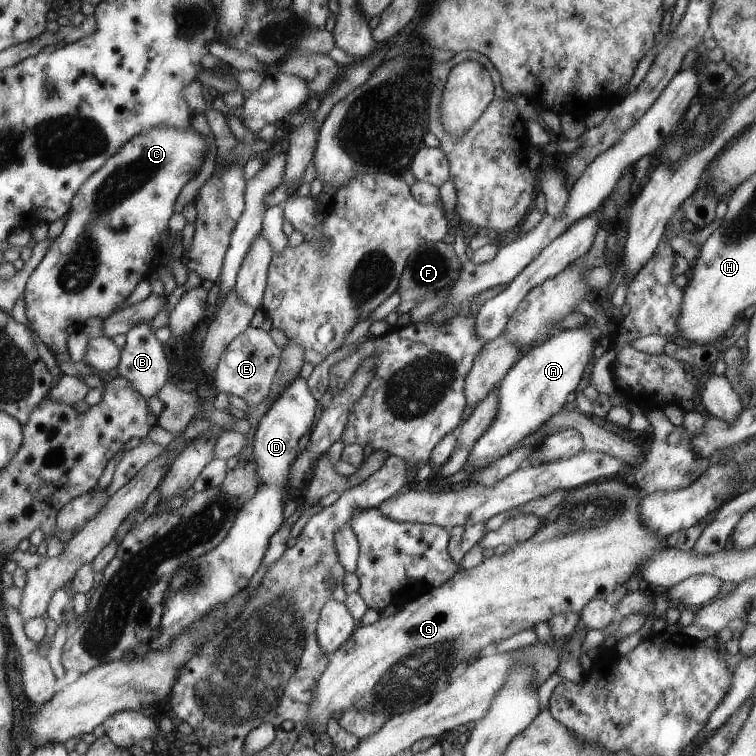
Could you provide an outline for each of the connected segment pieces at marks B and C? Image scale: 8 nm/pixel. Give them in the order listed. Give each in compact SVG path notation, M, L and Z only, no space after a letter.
M139 322L127 330L121 361L116 367L118 376L131 382L145 399L158 394L169 376L169 364L149 323Z
M166 126L155 127L144 133L139 133L137 136L130 138L130 141L119 146L119 149L115 150L115 154L111 154L111 157L107 158L106 163L94 174L91 174L91 177L87 178L80 186L78 192L74 195L74 199L71 201L70 209L67 210L67 220L65 220L63 230L61 230L59 236L51 242L49 250L45 252L39 264L35 266L35 270L33 270L31 275L27 278L22 293L25 302L24 307L27 324L29 328L37 334L39 342L42 342L53 354L55 361L59 360L59 362L65 362L70 358L66 348L66 337L69 330L80 328L91 317L98 317L99 319L110 317L111 314L120 310L119 307L123 304L123 300L132 293L137 286L137 282L139 282L139 280L145 280L145 270L149 272L149 266L153 264L153 258L161 256L160 252L155 252L155 250L157 250L159 234L161 234L165 228L168 228L167 220L169 220L169 216L173 214L173 200L177 198L179 190L183 188L185 183L197 174L201 164L203 164L205 156L207 156L207 147L208 144L205 143L204 138L199 133L196 133L193 128L182 131L181 129L174 129Z

